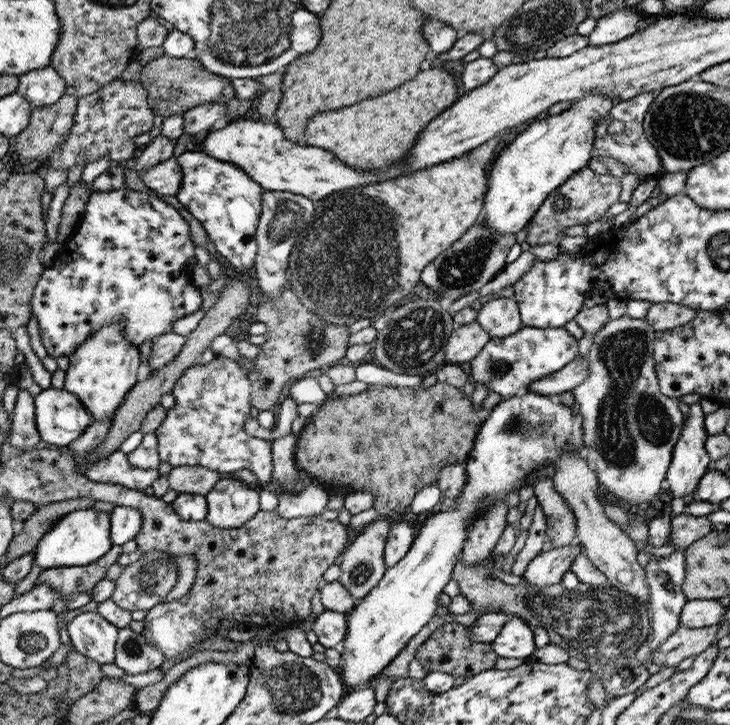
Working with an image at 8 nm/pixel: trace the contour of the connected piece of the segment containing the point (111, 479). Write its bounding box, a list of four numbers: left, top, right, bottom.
[86,450,170,499]

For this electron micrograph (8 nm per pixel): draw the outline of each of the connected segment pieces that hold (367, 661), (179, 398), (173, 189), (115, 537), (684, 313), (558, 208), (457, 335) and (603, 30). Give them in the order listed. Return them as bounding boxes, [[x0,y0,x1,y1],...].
[[340,392,585,690],[154,356,273,487],[136,156,183,196],[110,506,144,546],[644,303,696,331],[526,168,625,246],[445,321,490,364],[587,7,644,47]]

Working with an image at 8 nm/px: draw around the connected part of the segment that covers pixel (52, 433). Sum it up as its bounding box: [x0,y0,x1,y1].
[35,387,93,448]

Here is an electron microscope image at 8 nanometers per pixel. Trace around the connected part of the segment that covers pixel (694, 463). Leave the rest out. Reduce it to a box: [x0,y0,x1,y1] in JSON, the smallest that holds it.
[666,403,711,499]

